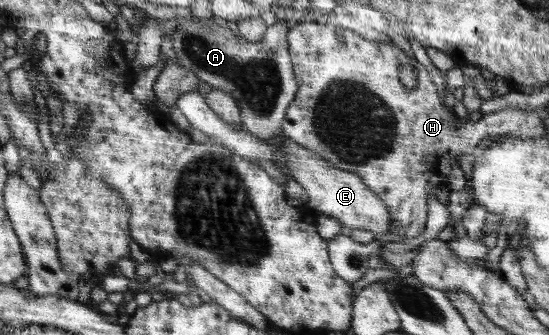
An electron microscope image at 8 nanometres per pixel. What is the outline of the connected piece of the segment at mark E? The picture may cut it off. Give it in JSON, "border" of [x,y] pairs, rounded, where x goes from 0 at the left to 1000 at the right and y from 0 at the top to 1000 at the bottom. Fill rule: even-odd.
{"border":[[[521,412],[514,448],[519,451],[523,478],[528,478],[519,504],[521,516],[552,555],[561,579],[563,630],[574,642],[612,651],[628,681],[672,687],[683,716],[701,696],[710,696],[718,654],[709,618],[659,540],[656,522],[610,499],[574,451],[565,451],[534,415]]]}

